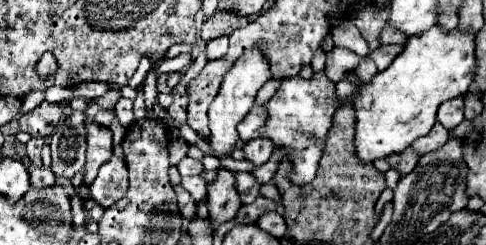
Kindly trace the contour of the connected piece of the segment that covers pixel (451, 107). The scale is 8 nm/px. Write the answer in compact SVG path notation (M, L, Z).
M454 97L450 101L444 101L438 109L438 121L452 131L456 125L460 125L464 119L464 97Z

